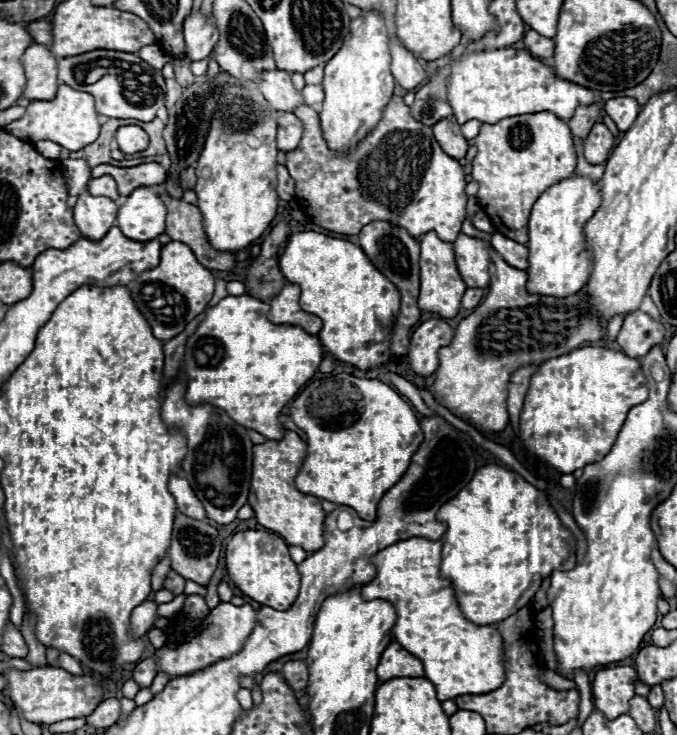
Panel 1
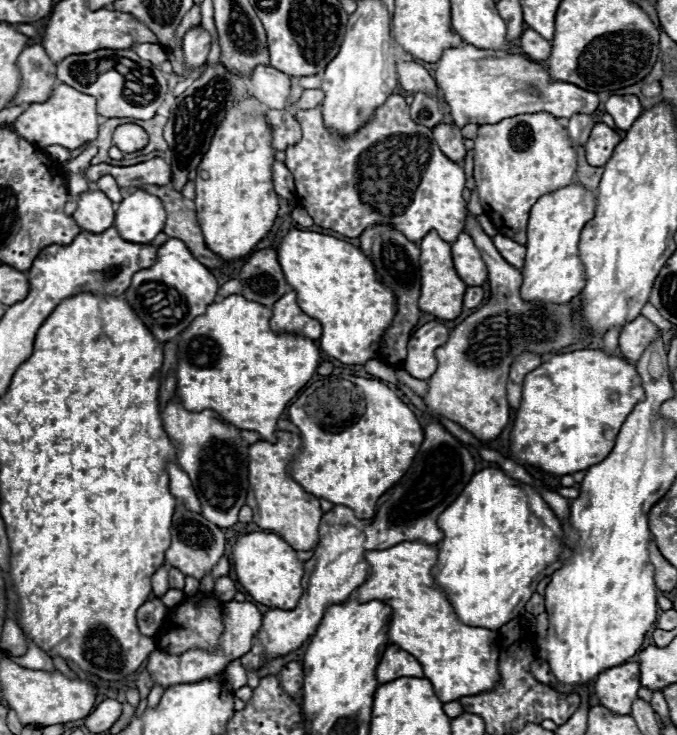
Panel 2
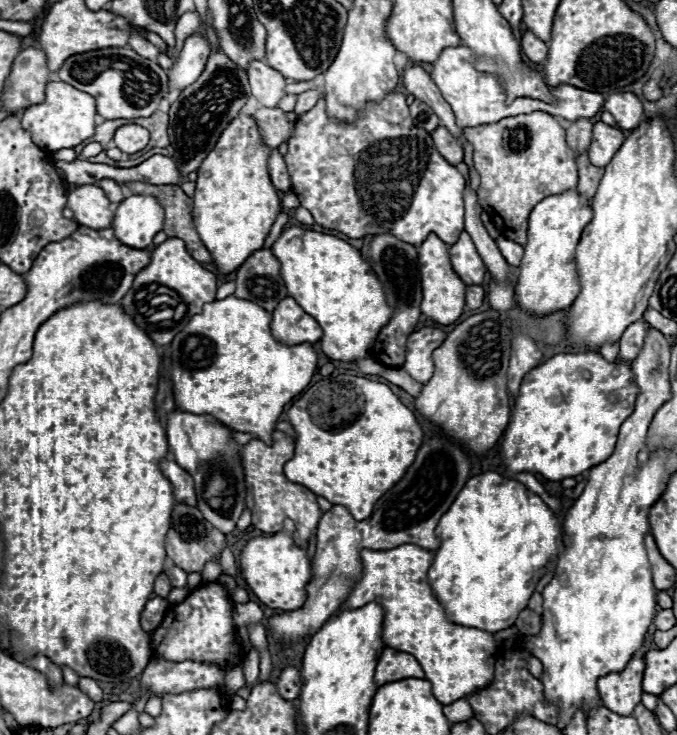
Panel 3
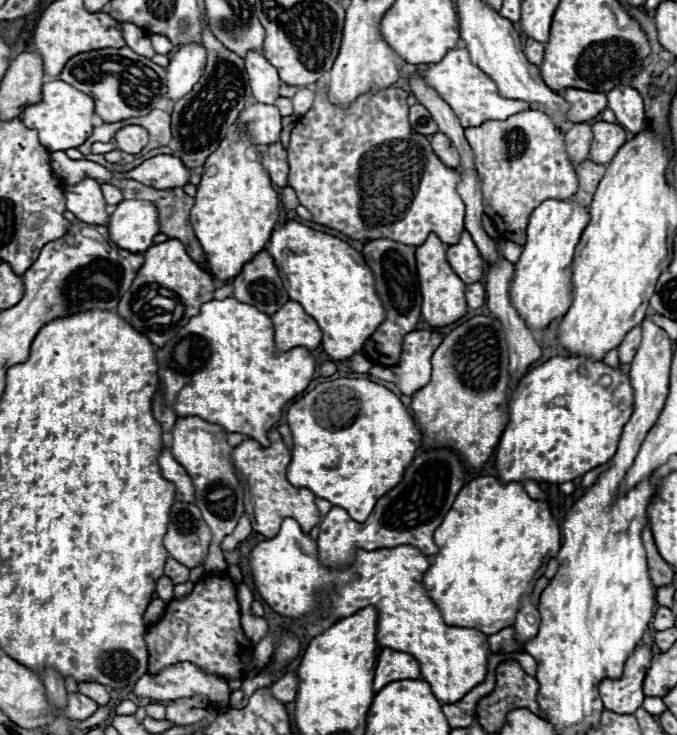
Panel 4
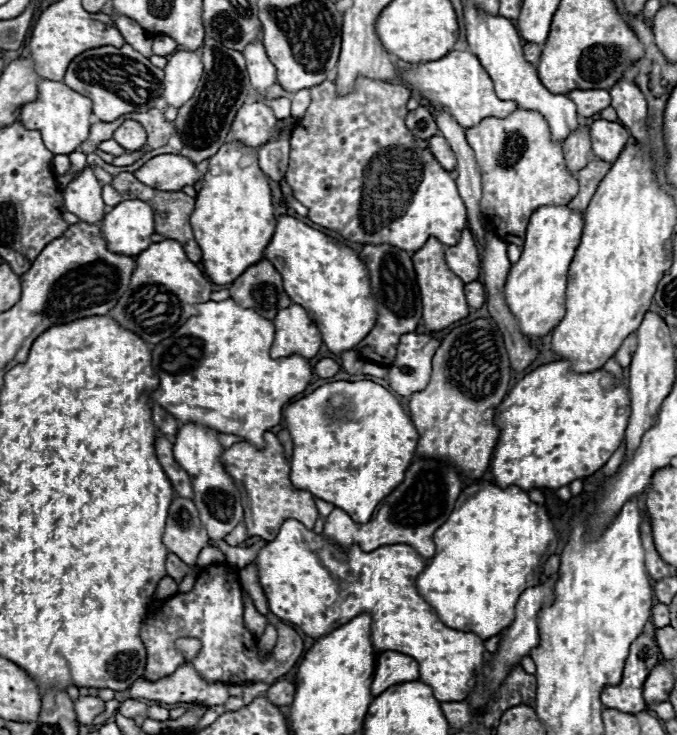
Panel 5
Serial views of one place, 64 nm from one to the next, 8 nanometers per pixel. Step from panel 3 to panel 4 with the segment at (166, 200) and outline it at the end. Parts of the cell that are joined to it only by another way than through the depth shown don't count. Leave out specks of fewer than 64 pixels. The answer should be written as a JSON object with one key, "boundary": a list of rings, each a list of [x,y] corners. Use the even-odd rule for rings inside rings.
{"boundary":[[[122,178],[120,182],[116,182],[116,186],[122,190],[124,200],[140,198],[140,200],[154,202],[160,216],[160,232],[166,234],[168,238],[178,238],[186,246],[186,252],[194,262],[204,260],[204,250],[196,240],[188,220],[190,210],[194,206],[194,198],[184,194],[182,188],[156,190],[130,178]]]}

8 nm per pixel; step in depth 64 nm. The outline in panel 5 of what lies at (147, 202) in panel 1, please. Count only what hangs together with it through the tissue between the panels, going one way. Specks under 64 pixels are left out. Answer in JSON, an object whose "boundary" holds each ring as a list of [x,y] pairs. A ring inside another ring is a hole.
{"boundary":[[[124,200],[114,206],[98,226],[110,252],[138,256],[152,244],[154,214],[146,202]]]}

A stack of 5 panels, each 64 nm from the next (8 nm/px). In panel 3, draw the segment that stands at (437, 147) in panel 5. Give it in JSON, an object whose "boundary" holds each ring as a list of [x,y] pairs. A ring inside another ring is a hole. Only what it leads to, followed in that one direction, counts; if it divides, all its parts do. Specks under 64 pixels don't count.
{"boundary":[[[438,126],[438,128],[432,132],[432,140],[434,140],[438,152],[444,156],[444,160],[446,160],[448,164],[456,166],[456,164],[462,162],[464,150],[460,148],[460,144],[458,144],[442,126]]]}

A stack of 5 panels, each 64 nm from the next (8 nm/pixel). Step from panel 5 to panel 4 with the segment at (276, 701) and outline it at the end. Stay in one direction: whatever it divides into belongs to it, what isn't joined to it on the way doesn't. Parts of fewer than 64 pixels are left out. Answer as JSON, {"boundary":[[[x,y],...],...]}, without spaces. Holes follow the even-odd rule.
{"boundary":[[[284,674],[280,680],[276,680],[270,686],[270,692],[276,700],[280,702],[292,702],[296,698],[296,690],[298,690],[298,678],[296,674]]]}

